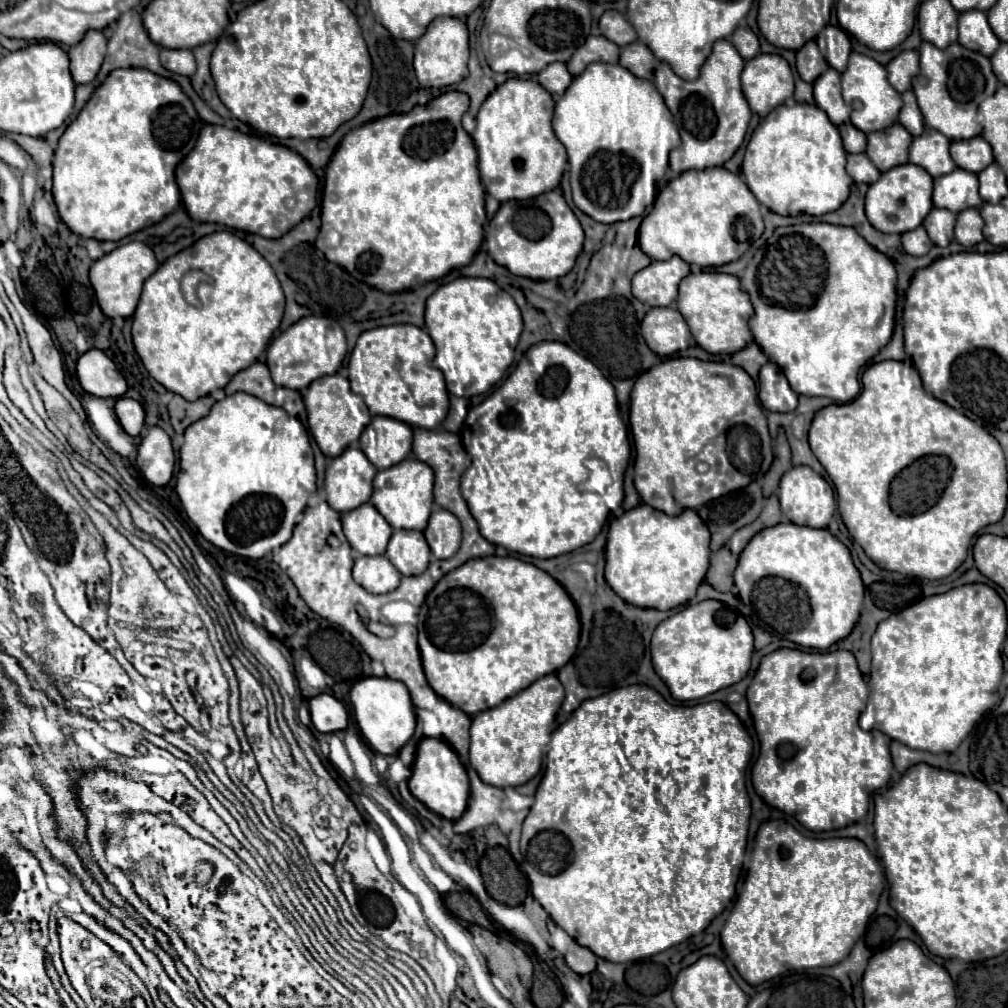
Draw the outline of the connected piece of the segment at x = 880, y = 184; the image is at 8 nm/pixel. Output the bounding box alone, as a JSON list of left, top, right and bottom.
[865,162,933,234]

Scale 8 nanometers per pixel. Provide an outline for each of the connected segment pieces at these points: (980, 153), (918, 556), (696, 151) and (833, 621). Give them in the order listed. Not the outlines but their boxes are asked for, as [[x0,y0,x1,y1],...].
[[951,136,993,174],[809,360,1007,578],[653,40,751,174],[735,522,865,650]]

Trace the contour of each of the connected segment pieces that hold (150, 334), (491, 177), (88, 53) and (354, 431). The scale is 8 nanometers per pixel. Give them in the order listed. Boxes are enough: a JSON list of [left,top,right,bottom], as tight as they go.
[[133,230,285,400],[471,78,567,202],[69,30,107,84],[305,374,371,456]]

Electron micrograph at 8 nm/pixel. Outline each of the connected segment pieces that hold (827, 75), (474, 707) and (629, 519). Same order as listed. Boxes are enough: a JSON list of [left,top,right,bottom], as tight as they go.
[[813,68,849,126],[419,556,579,714],[605,504,711,610]]

